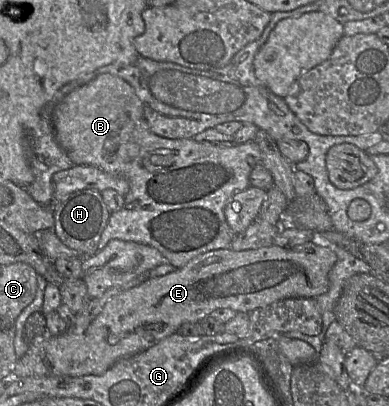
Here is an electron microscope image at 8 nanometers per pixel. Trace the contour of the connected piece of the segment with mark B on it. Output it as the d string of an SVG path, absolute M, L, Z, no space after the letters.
M109 73L97 74L90 81L78 85L70 92L51 106L51 126L55 139L63 151L67 154L74 165L95 166L101 170L126 178L129 182L129 192L124 196L123 207L115 212L110 213L108 223L103 230L98 251L102 250L112 239L120 239L125 241L133 241L156 248L168 260L168 263L176 268L180 268L187 264L193 258L207 253L212 250L230 248L235 238L235 233L228 225L224 213L227 202L238 192L250 187L250 172L253 167L261 164L261 152L259 146L254 140L247 141L242 144L233 144L231 146L217 146L213 144L204 144L195 141L193 138L188 139L170 139L164 138L153 133L145 119L142 103L137 97L134 89L125 80Z

